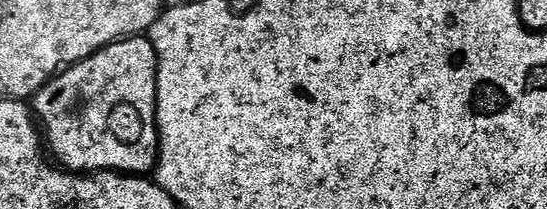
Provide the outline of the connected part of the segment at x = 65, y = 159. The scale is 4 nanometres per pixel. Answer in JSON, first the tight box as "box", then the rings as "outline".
{"box":[30,37,160,176],"outline":[[[129,37],[103,47],[101,51],[94,52],[80,63],[74,63],[71,67],[61,70],[59,74],[48,80],[31,100],[30,106],[38,120],[38,126],[42,132],[43,142],[50,152],[51,158],[61,168],[73,173],[95,173],[98,171],[118,171],[126,175],[147,176],[155,172],[156,162],[160,156],[160,131],[156,128],[156,50],[148,37]]]}

